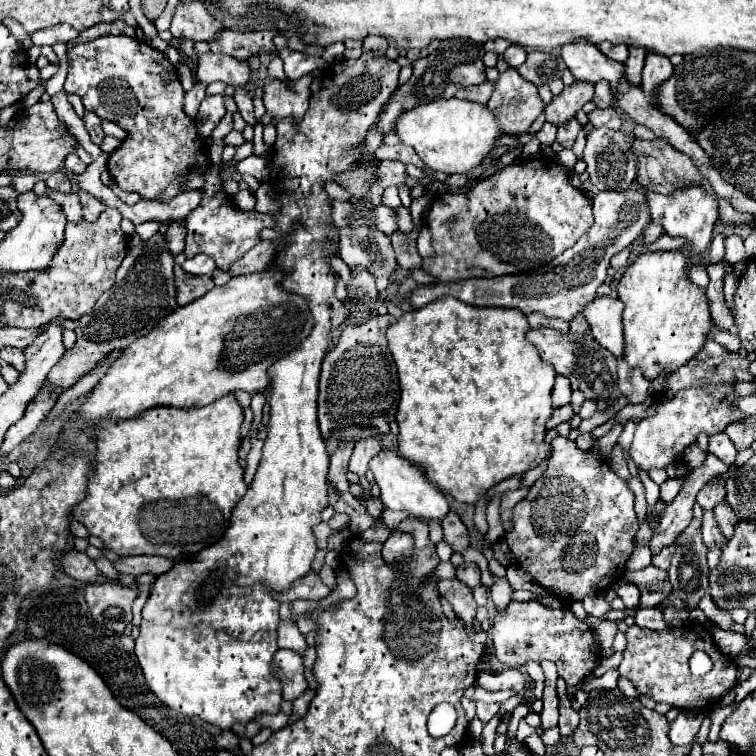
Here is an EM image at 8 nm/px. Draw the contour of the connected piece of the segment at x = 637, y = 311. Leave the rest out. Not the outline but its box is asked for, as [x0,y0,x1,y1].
[619,250,713,380]

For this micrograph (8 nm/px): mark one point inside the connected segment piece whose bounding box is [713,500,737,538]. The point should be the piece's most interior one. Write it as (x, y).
(724, 513)

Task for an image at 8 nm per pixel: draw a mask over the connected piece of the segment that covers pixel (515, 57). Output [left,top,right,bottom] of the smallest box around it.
[503,46,527,68]

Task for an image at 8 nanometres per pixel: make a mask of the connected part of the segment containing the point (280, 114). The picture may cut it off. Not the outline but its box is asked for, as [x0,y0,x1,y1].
[263,74,313,122]

